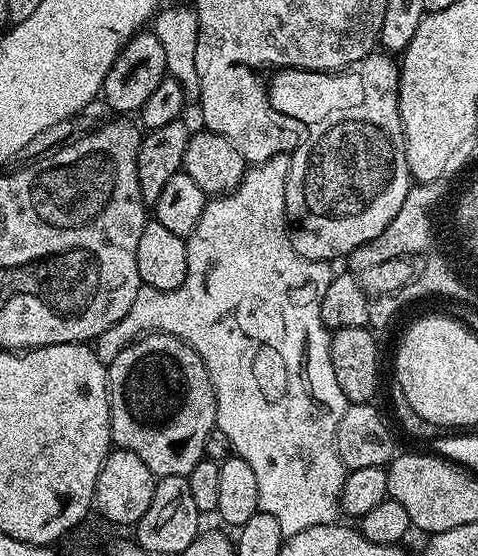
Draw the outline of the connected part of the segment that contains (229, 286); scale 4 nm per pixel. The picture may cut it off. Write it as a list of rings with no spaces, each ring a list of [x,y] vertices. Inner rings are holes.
[[[273,157],[261,165],[253,165],[246,168],[245,178],[239,183],[239,187],[232,193],[214,196],[206,200],[203,215],[199,215],[199,223],[193,234],[185,242],[187,247],[187,275],[178,289],[171,291],[159,291],[155,287],[143,287],[135,295],[135,303],[131,303],[131,311],[115,323],[103,335],[99,335],[95,342],[95,352],[98,359],[110,362],[123,351],[132,341],[138,337],[144,337],[146,333],[166,333],[179,340],[187,342],[194,351],[203,359],[203,363],[209,372],[209,378],[215,391],[217,400],[216,428],[231,439],[233,453],[238,457],[247,459],[251,463],[251,471],[255,471],[255,480],[259,482],[260,512],[273,516],[279,527],[285,532],[286,537],[295,535],[307,527],[327,525],[338,520],[339,502],[341,492],[345,486],[347,470],[337,453],[337,432],[339,431],[339,419],[343,419],[347,408],[347,402],[343,395],[343,387],[339,387],[339,379],[335,379],[335,367],[331,367],[331,351],[329,350],[330,330],[325,328],[321,318],[321,304],[323,295],[327,295],[327,287],[331,287],[335,276],[335,269],[328,261],[308,261],[303,259],[295,251],[295,247],[289,241],[289,231],[285,220],[285,188],[287,187],[287,171],[289,170],[289,157]]]

